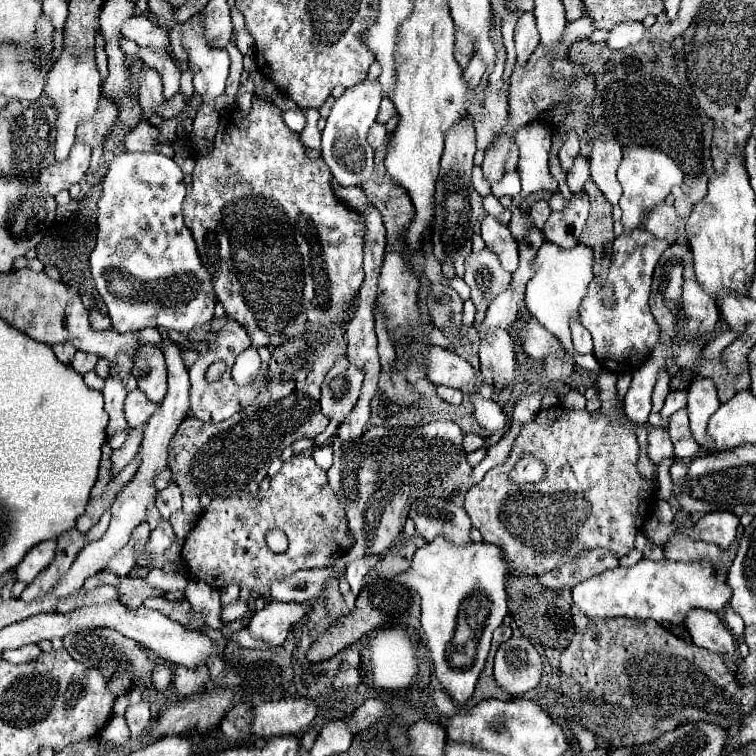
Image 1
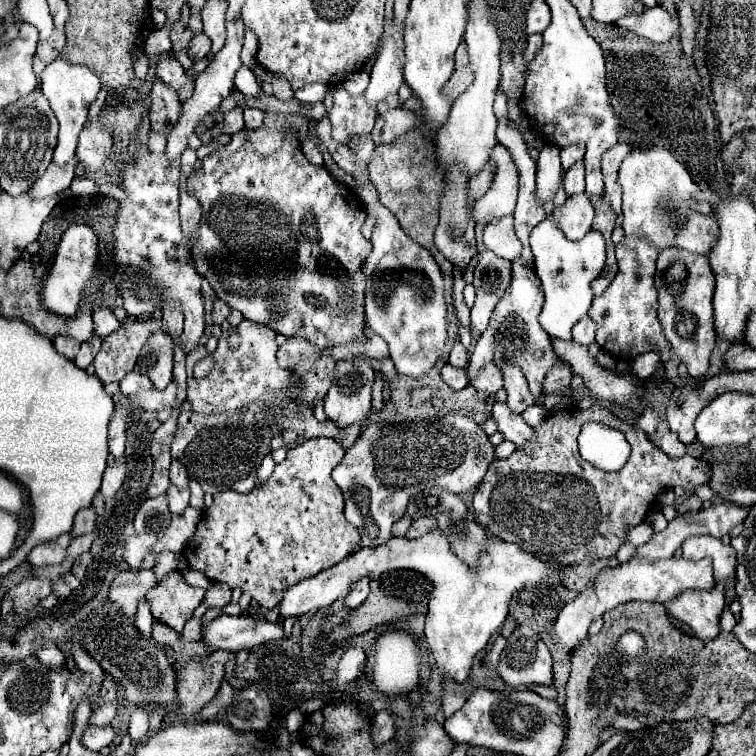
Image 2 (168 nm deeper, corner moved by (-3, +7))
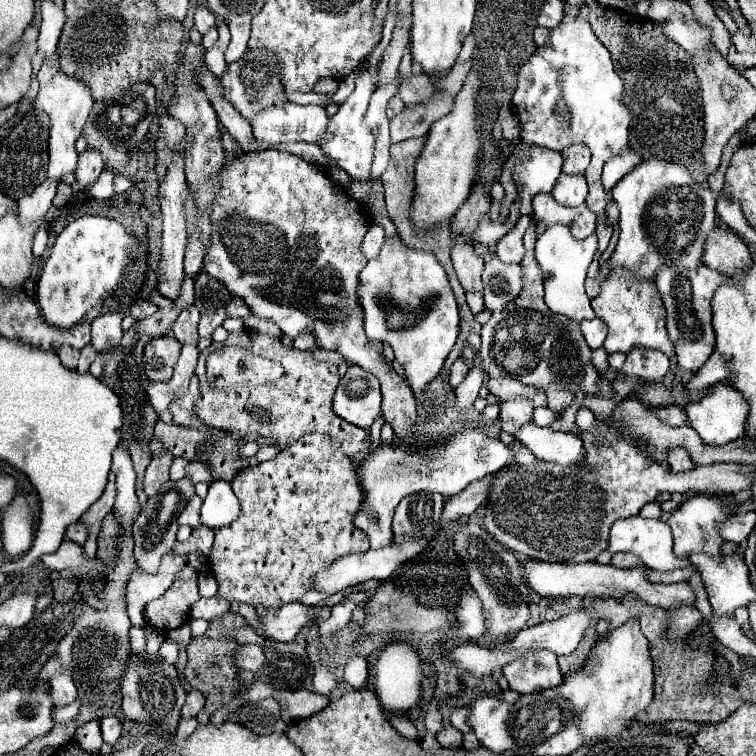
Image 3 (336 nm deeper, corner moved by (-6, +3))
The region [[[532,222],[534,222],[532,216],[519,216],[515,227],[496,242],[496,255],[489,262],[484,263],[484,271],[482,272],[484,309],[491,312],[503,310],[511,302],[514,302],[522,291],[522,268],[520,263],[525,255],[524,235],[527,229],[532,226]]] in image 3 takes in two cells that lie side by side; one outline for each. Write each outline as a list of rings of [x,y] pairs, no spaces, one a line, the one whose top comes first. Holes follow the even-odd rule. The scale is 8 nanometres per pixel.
[[[519,216],[515,227],[496,242],[496,255],[507,264],[520,264],[525,255],[524,235],[534,222],[532,216]]]
[[[494,255],[484,263],[484,309],[491,312],[503,310],[522,291],[522,268],[520,264],[507,264]]]

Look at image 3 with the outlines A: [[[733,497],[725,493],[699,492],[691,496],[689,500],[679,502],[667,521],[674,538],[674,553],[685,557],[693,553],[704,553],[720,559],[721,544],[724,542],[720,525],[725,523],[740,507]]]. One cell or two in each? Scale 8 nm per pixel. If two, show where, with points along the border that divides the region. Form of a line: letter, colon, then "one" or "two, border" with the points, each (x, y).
A: one

